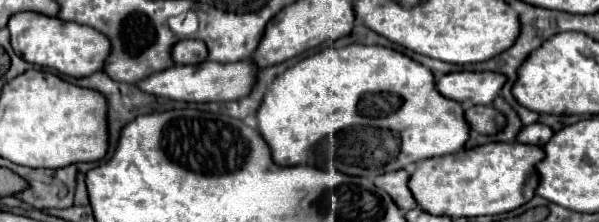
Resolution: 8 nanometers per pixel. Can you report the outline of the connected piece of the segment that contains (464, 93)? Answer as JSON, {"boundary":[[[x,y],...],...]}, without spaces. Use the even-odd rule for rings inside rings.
{"boundary":[[[454,72],[436,80],[436,90],[460,104],[490,104],[506,78],[498,72]]]}

